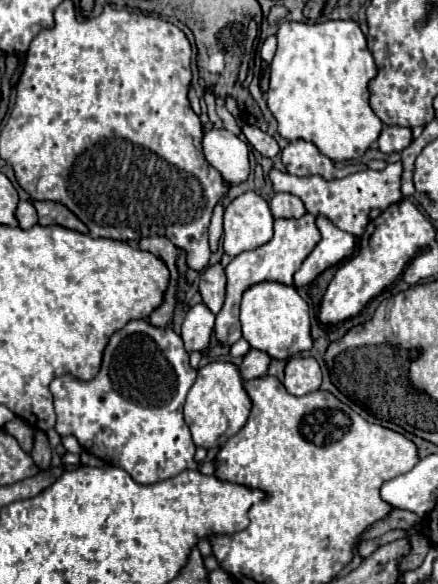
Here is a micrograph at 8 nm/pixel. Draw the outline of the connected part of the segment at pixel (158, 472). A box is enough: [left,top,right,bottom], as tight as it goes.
[50,320,198,484]

